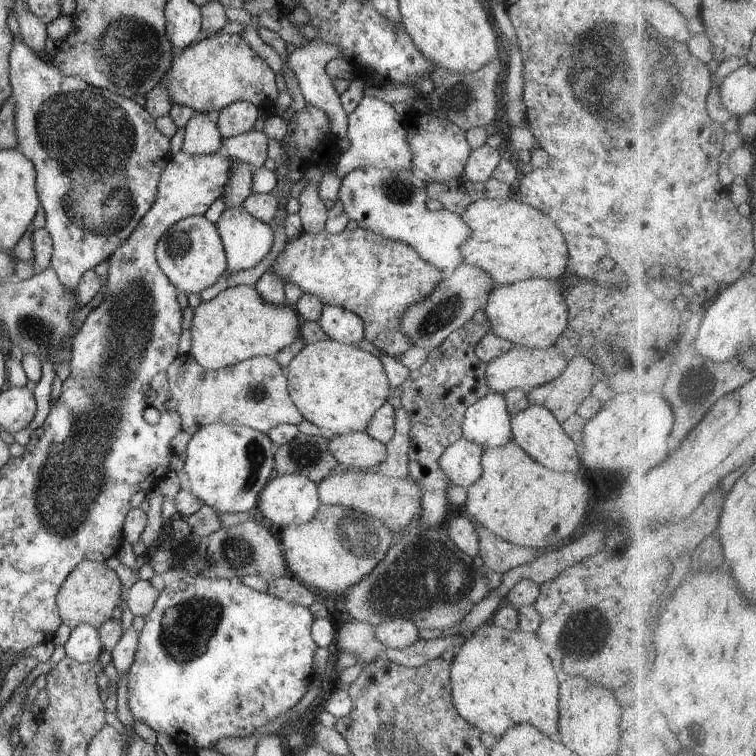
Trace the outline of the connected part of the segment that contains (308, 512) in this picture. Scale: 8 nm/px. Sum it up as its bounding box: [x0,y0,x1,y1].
[257,474,320,532]

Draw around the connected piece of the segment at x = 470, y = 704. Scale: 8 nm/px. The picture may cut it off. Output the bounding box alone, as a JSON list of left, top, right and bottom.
[450,623,559,739]

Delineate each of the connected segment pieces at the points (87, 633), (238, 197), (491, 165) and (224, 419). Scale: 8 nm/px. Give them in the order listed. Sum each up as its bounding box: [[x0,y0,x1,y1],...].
[[64,623,103,663],[222,160,253,210],[461,145,503,183],[168,354,305,434]]

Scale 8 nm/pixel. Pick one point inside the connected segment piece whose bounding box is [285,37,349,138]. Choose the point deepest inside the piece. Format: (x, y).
(308, 64)

